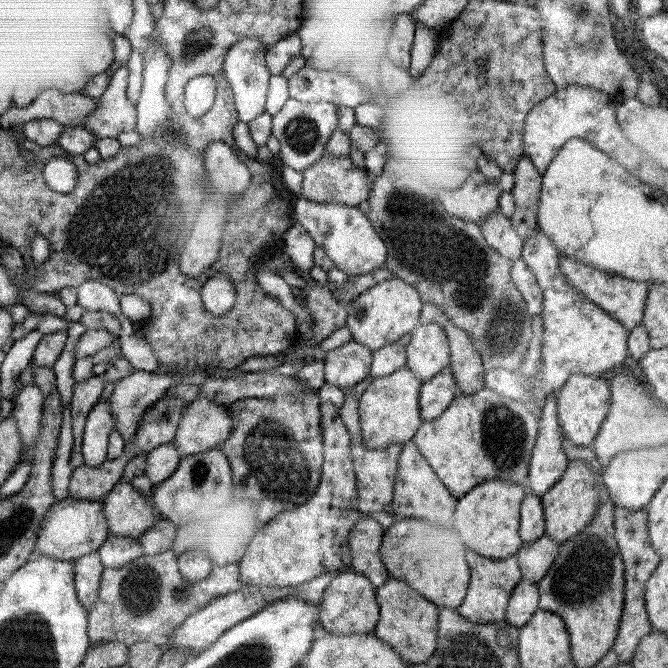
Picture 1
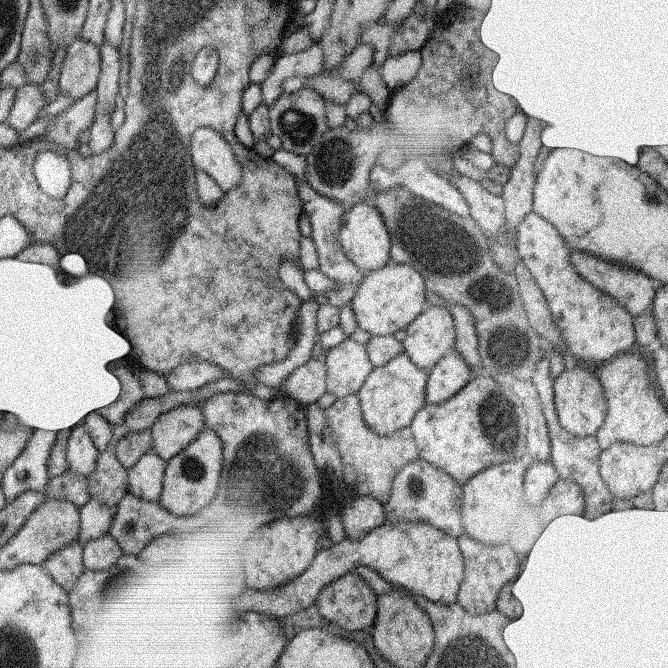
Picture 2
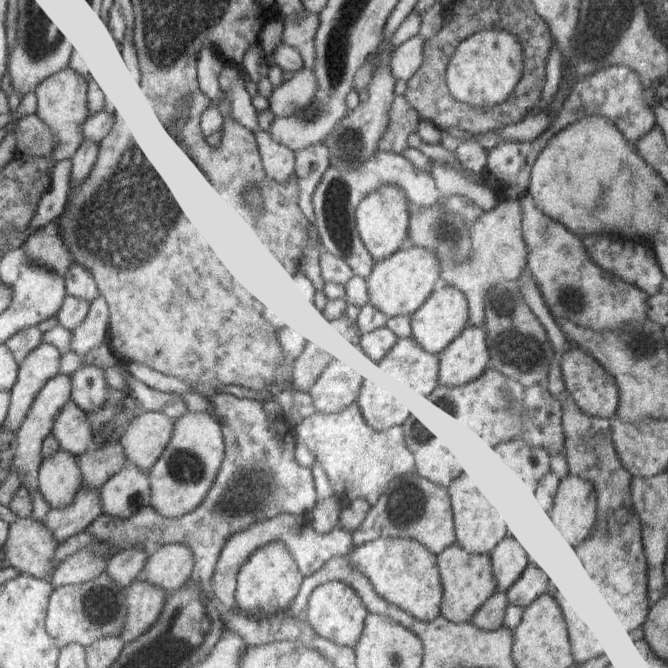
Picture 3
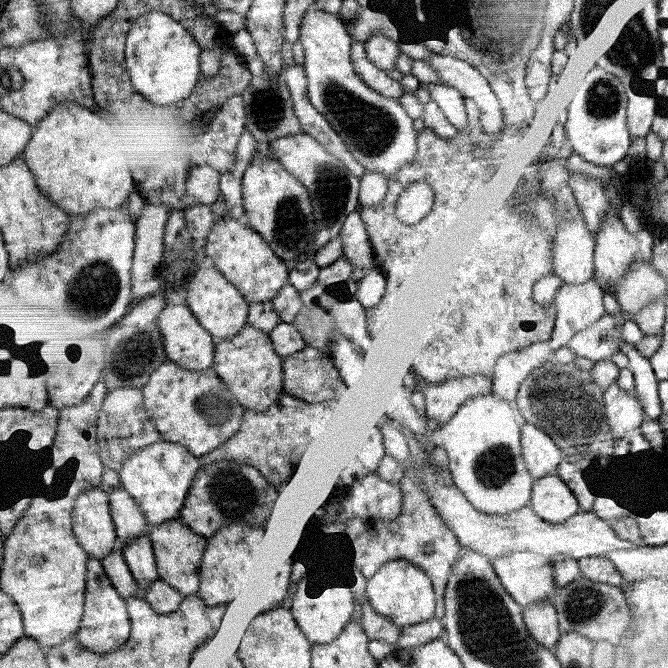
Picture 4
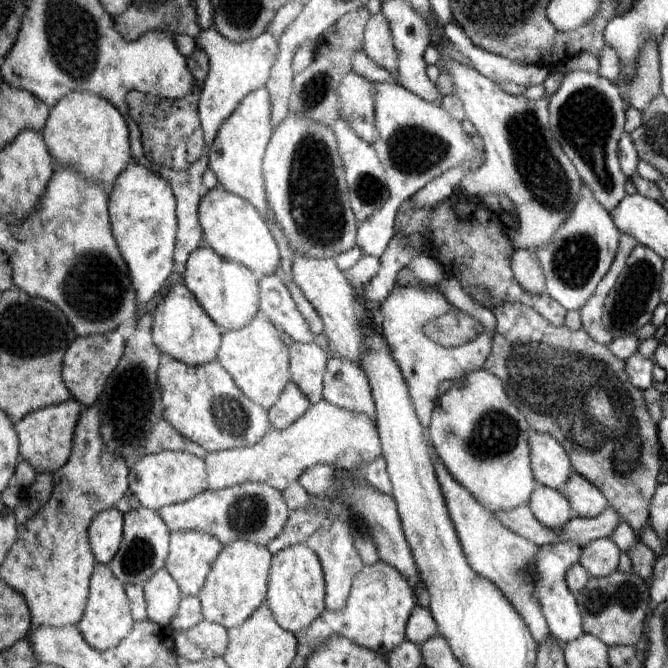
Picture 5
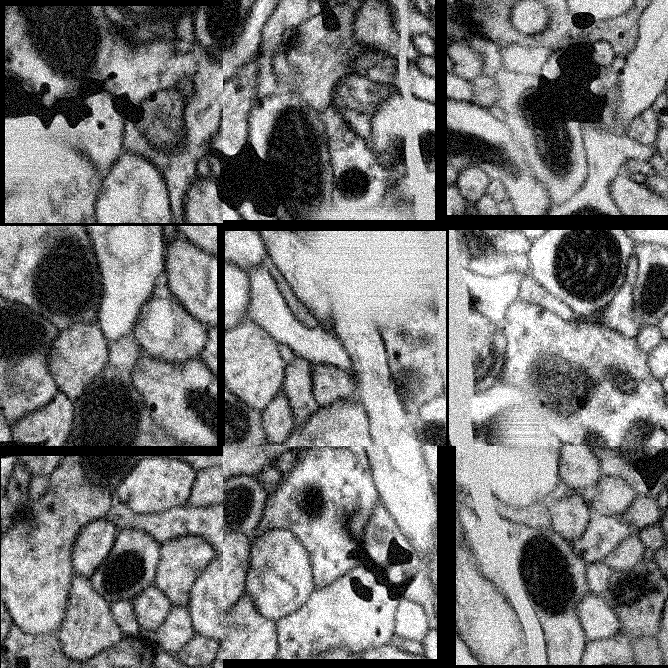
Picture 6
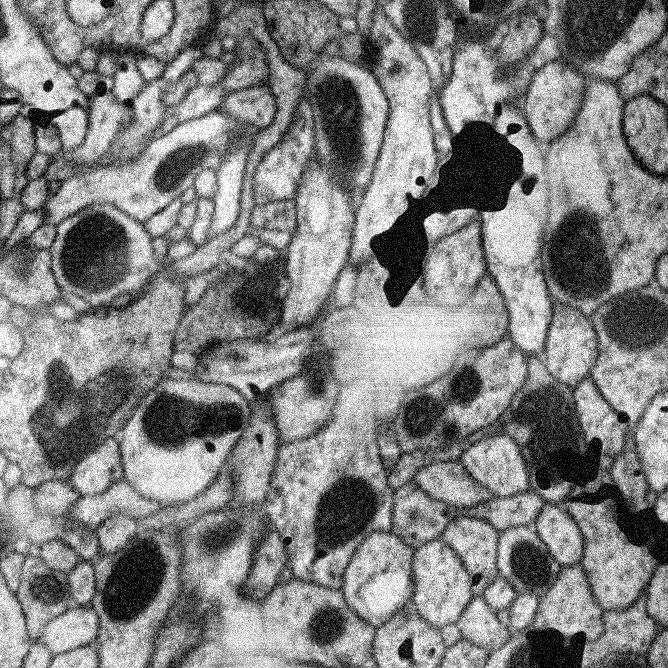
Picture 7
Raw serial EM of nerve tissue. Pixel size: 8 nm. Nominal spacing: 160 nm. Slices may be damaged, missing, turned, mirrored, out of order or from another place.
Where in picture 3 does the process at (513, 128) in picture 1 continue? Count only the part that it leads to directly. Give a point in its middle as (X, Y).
(427, 90)

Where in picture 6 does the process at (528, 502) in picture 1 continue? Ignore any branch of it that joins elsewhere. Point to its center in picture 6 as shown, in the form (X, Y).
(151, 609)

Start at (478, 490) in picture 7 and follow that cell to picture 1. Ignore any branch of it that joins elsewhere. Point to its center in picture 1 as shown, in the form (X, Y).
(376, 471)

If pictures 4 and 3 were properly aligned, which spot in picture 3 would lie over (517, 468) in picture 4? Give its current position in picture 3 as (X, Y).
(157, 465)

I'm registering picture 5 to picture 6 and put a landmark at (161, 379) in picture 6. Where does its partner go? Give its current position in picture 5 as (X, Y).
(174, 375)

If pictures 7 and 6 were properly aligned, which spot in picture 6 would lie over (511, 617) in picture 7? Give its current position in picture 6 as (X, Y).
(142, 630)

